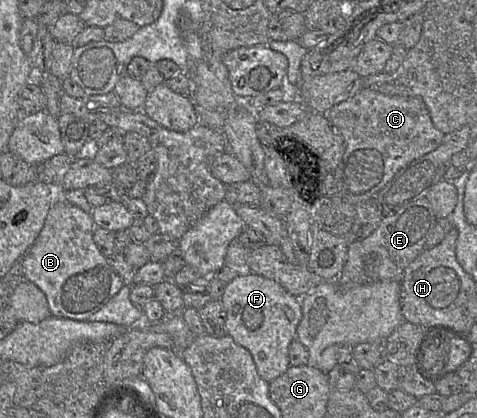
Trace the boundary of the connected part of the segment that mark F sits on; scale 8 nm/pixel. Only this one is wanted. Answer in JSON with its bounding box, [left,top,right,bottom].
[220,271,302,383]

